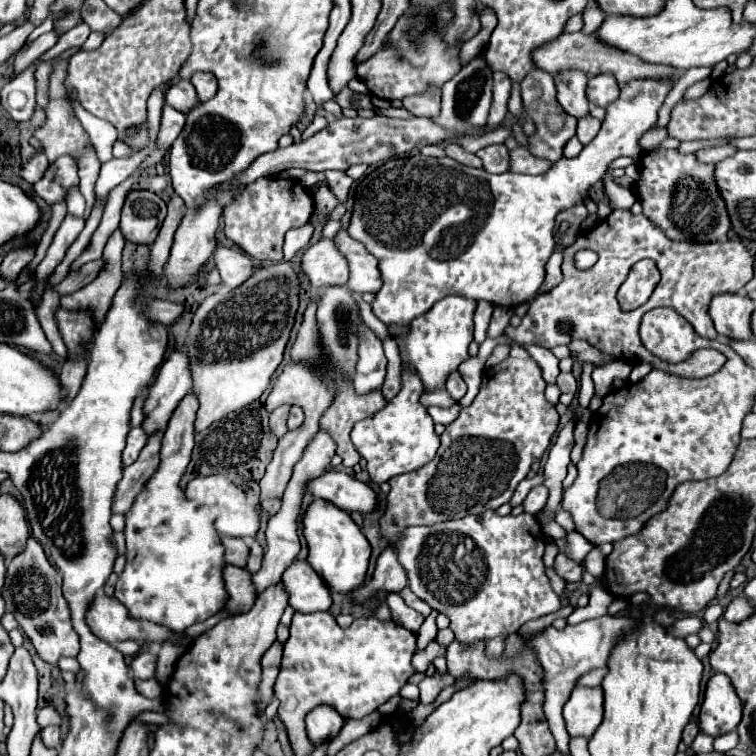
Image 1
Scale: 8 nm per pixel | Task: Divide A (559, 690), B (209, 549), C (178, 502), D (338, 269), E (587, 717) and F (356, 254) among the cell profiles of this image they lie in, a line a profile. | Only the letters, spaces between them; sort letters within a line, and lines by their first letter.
A
B C
D
E
F

